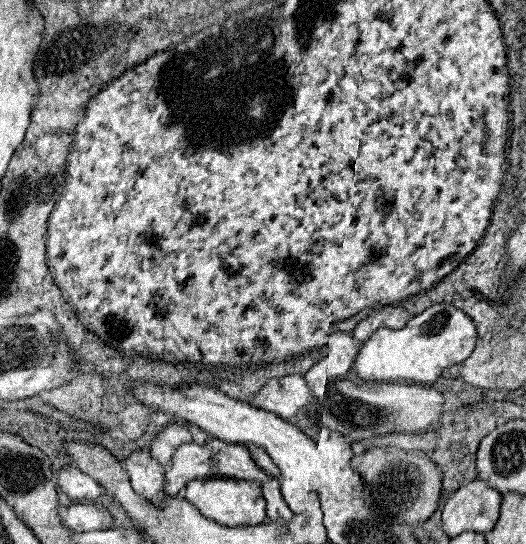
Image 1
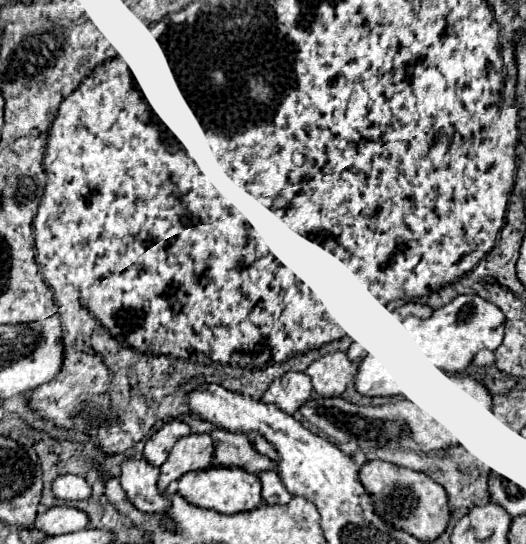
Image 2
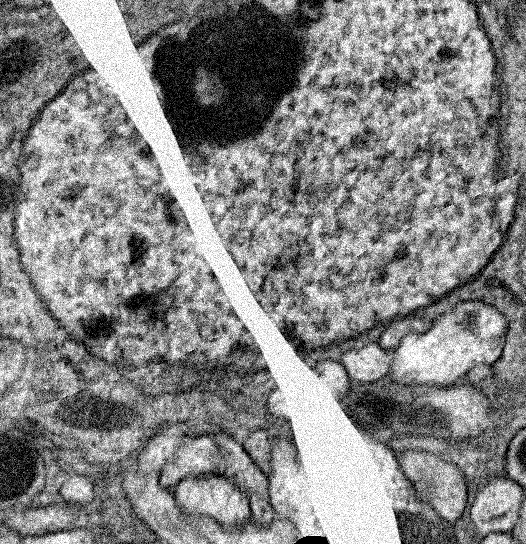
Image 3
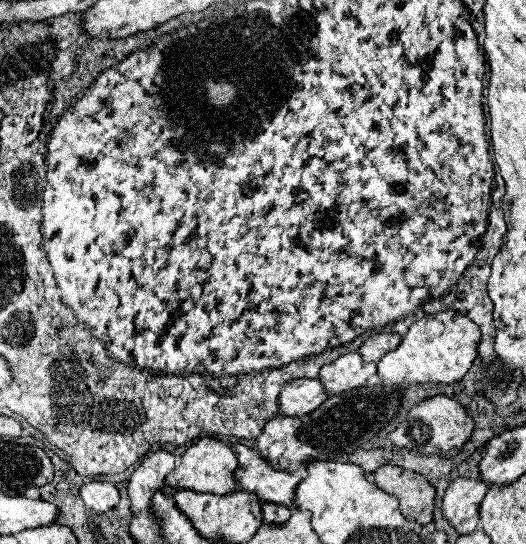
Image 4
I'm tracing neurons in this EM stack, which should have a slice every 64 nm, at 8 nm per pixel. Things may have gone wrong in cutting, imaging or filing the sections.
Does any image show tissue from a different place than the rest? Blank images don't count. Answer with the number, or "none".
none

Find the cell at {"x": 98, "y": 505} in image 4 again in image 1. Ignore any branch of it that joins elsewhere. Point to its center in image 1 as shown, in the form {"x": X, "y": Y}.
{"x": 79, "y": 487}

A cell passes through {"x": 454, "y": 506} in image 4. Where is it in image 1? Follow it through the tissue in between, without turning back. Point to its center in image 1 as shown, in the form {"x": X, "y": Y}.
{"x": 475, "y": 509}

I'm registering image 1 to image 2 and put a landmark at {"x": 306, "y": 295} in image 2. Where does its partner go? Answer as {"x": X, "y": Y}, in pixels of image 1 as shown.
{"x": 303, "y": 298}

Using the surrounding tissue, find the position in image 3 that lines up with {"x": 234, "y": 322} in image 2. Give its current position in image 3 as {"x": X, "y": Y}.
{"x": 207, "y": 330}

